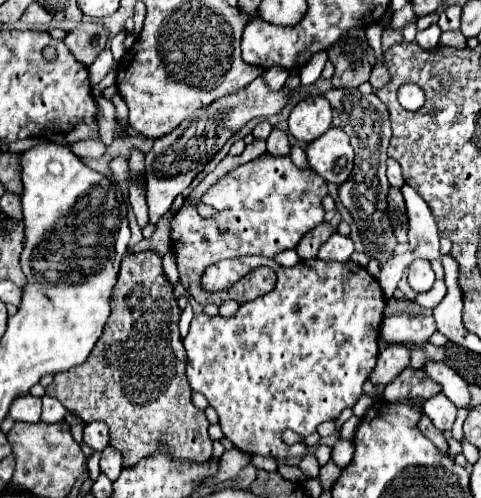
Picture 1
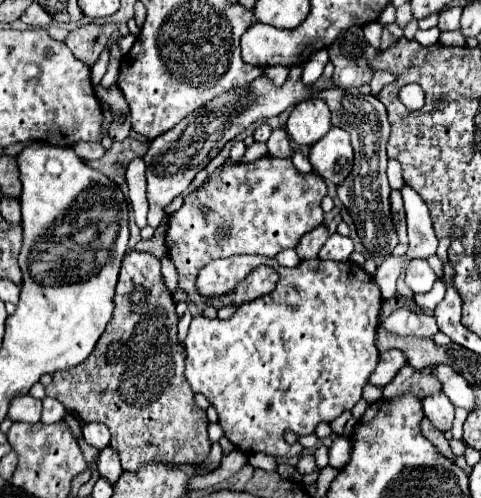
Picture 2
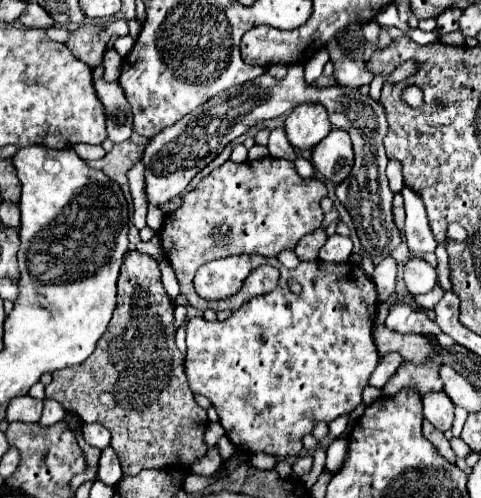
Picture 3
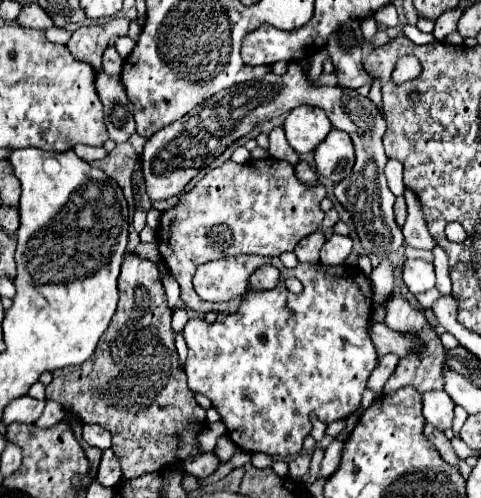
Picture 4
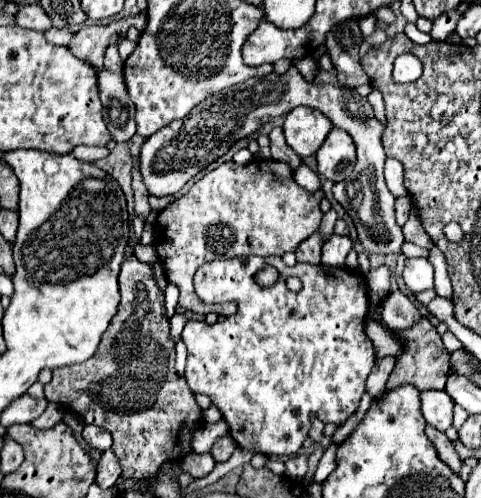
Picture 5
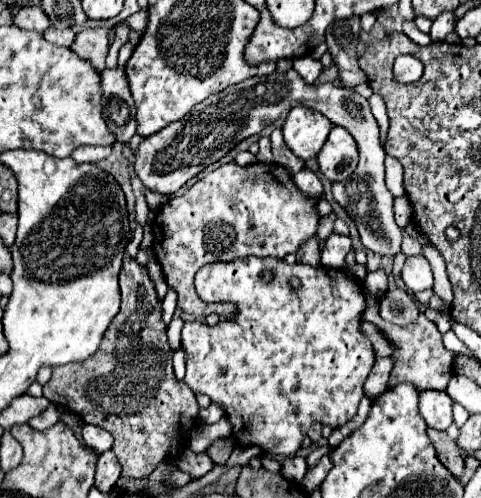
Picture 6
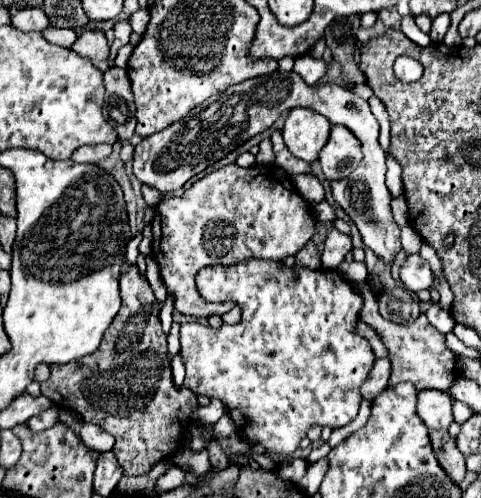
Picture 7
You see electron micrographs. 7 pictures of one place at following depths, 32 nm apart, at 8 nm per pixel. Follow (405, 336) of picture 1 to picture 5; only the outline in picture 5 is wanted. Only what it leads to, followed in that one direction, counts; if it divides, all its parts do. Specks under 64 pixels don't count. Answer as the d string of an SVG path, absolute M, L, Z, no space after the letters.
M394 290L382 304L382 320L392 330L408 330L422 320L422 314L400 290Z

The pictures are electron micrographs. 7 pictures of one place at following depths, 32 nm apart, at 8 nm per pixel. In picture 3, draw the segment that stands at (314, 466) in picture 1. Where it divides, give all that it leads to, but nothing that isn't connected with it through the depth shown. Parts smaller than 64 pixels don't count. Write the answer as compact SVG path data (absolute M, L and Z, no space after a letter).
M302 454L302 456L292 464L292 468L294 468L294 474L296 474L296 476L308 474L308 472L312 470L312 456L310 456L310 454Z

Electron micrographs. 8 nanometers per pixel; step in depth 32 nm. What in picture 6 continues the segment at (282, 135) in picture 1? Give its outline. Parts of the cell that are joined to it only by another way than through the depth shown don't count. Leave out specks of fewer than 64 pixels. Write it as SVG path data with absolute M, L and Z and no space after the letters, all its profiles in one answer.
M274 128L274 132L270 134L272 140L272 154L274 154L274 162L276 164L284 164L292 174L296 174L300 168L304 168L304 160L300 160L284 142L282 130Z

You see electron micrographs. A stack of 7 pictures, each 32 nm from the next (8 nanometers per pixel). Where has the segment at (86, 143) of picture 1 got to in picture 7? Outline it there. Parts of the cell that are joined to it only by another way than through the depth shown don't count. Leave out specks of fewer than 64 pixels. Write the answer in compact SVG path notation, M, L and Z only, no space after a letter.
M108 144L80 146L80 148L72 154L72 160L74 160L74 162L100 162L100 160L108 158L110 152L112 152L112 146L108 146Z

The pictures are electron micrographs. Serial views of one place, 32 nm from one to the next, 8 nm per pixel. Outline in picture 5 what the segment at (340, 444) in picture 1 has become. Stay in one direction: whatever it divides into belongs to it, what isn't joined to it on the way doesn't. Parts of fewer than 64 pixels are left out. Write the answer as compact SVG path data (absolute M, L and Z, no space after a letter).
M330 444L328 448L326 448L326 452L324 452L324 456L322 456L322 460L320 460L320 464L318 464L318 470L316 470L316 474L314 474L314 482L324 482L328 476L330 476L330 472L336 468L336 450L338 450L338 446L340 444Z

